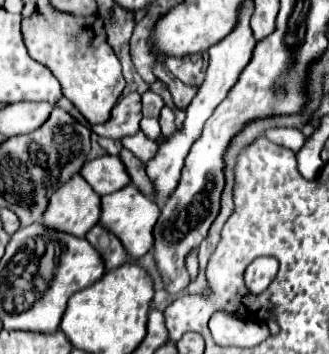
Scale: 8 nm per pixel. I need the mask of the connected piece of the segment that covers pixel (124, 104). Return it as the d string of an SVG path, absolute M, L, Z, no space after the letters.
M129 94L123 96L115 108L111 110L109 122L91 126L91 131L103 136L103 138L115 138L121 140L125 136L133 136L139 132L139 122L141 122L141 96L139 94Z

